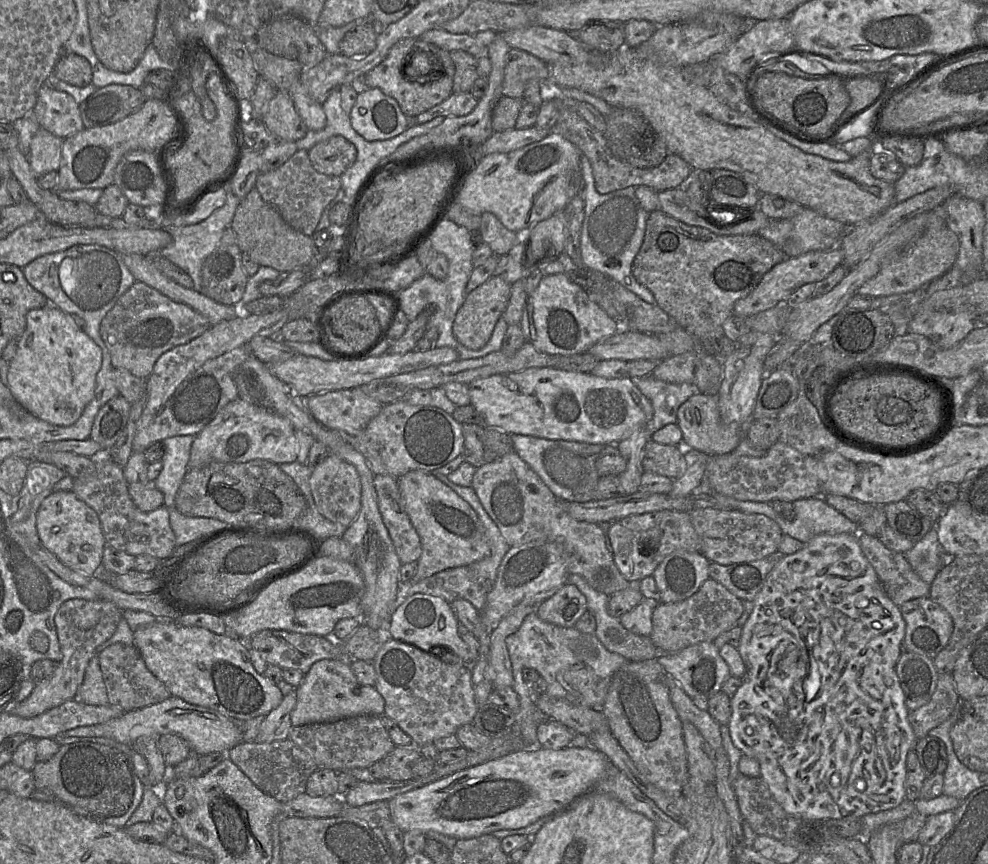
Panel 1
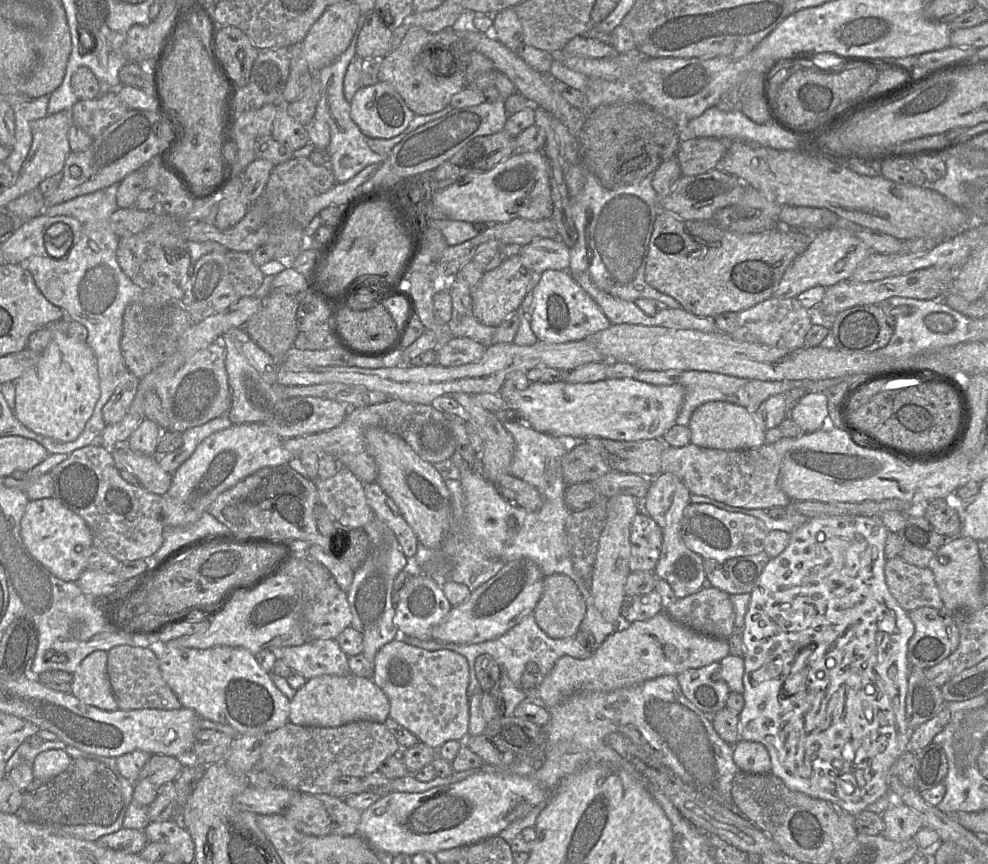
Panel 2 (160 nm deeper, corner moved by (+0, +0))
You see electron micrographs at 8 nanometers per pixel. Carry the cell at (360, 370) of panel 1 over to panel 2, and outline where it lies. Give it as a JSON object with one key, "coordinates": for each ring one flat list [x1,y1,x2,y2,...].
{"coordinates":[[454,337,446,345,438,347,434,364,452,367,479,361,486,348,466,337]]}

